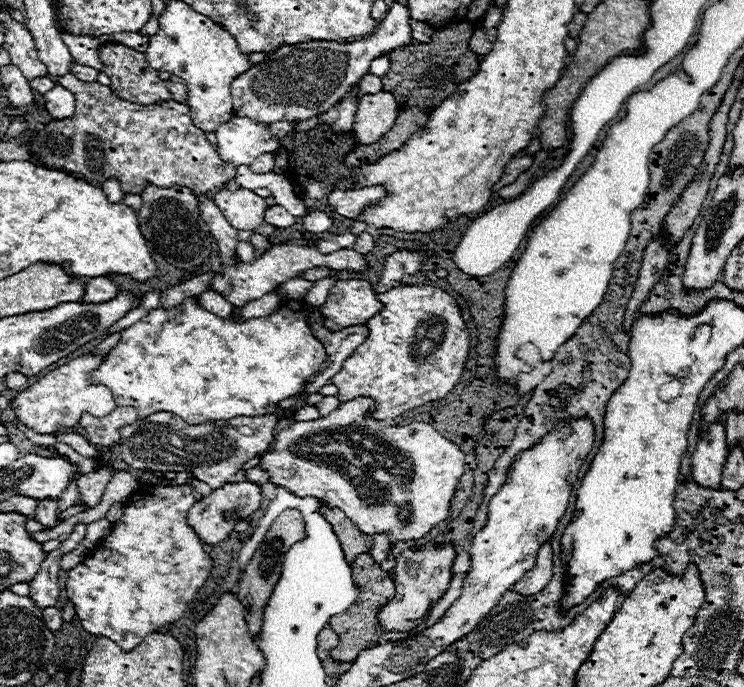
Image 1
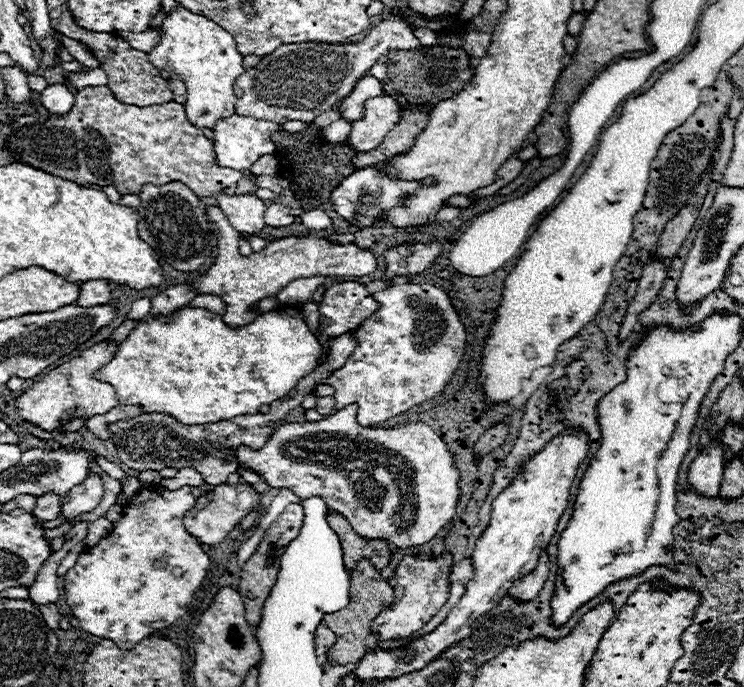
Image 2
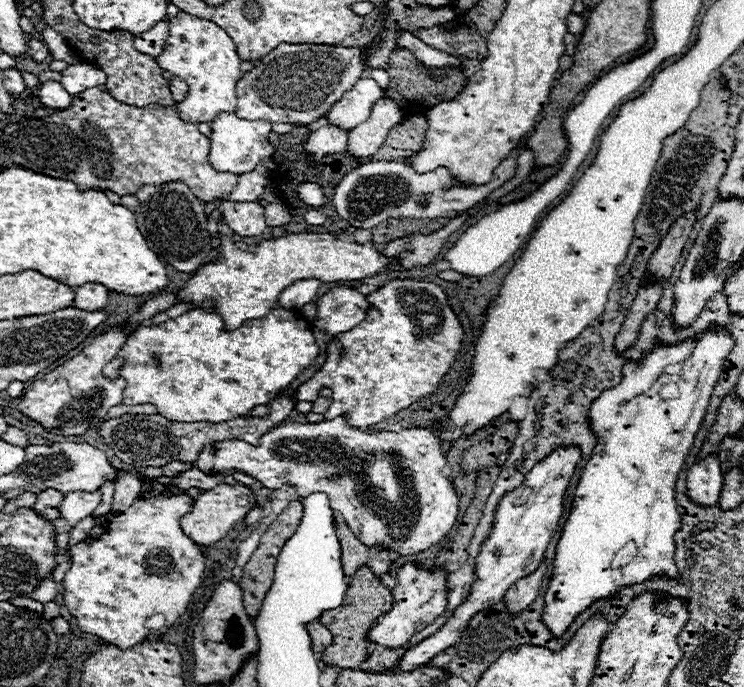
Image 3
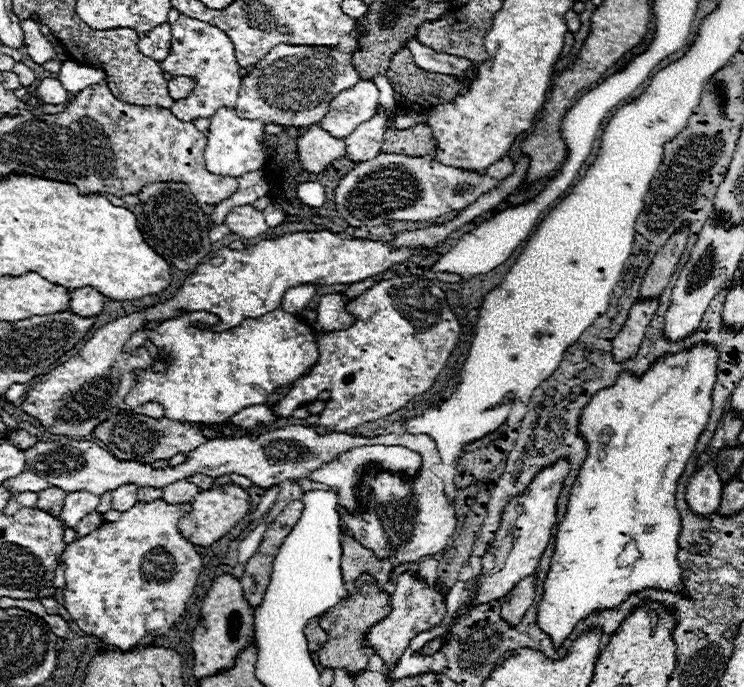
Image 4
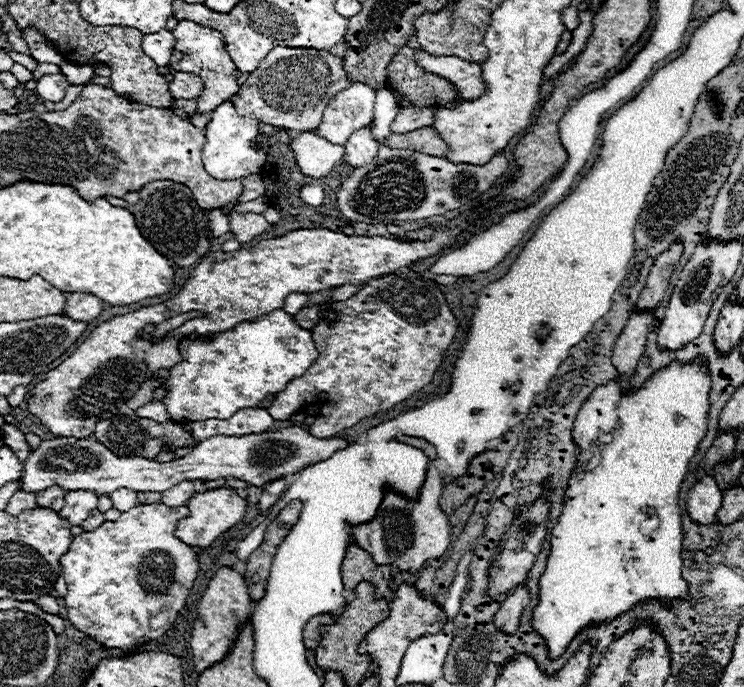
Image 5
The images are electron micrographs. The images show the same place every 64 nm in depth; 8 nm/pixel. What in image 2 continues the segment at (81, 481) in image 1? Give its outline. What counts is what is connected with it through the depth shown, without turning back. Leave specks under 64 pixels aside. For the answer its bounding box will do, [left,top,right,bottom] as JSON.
[62,474,102,520]

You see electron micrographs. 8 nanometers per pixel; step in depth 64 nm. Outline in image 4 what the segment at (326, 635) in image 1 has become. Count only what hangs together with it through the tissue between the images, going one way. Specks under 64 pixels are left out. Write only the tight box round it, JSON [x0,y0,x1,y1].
[306,618,328,652]

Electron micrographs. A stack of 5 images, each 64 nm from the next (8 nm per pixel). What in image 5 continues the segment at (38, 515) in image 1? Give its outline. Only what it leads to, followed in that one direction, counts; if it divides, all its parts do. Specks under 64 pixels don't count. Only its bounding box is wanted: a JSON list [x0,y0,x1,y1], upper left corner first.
[36,486,64,510]

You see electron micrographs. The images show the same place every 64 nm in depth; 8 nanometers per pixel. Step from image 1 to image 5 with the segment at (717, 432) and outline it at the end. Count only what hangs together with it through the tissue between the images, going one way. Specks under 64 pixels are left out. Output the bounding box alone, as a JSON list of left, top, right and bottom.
[688,476,722,526]

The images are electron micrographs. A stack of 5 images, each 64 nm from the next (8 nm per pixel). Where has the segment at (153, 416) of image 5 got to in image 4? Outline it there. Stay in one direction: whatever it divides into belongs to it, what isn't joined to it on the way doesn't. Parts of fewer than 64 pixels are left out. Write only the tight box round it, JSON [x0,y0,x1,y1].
[132,404,164,418]

